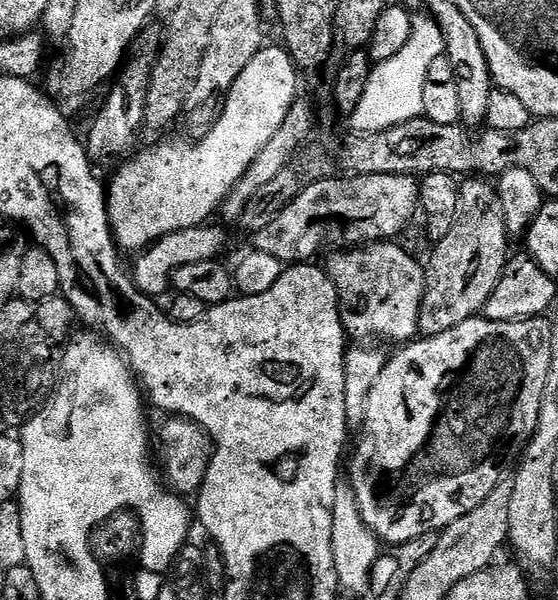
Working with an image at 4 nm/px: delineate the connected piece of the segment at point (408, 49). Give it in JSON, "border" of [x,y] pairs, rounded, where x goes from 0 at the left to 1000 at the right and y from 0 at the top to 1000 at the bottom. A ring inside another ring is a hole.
{"border":[[[771,30],[760,33],[746,32],[738,38],[733,70],[726,70],[715,88],[695,100],[677,102],[667,112],[652,162],[643,168],[640,183],[625,193],[627,212],[634,218],[668,222],[758,193],[762,130],[769,125],[769,110],[776,110],[776,103],[783,103],[783,97],[790,97],[801,83],[787,38]]]}

